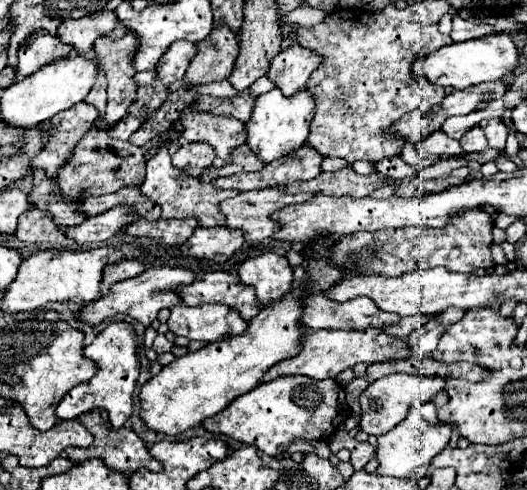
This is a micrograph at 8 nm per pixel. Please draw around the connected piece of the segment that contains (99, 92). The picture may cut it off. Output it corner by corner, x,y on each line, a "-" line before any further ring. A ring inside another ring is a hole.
97,69
97,81
95,81
93,89
89,91
89,95
85,97
85,103
95,105
99,111
105,111
105,91
107,91
107,87
105,87
105,75
103,75
101,69

